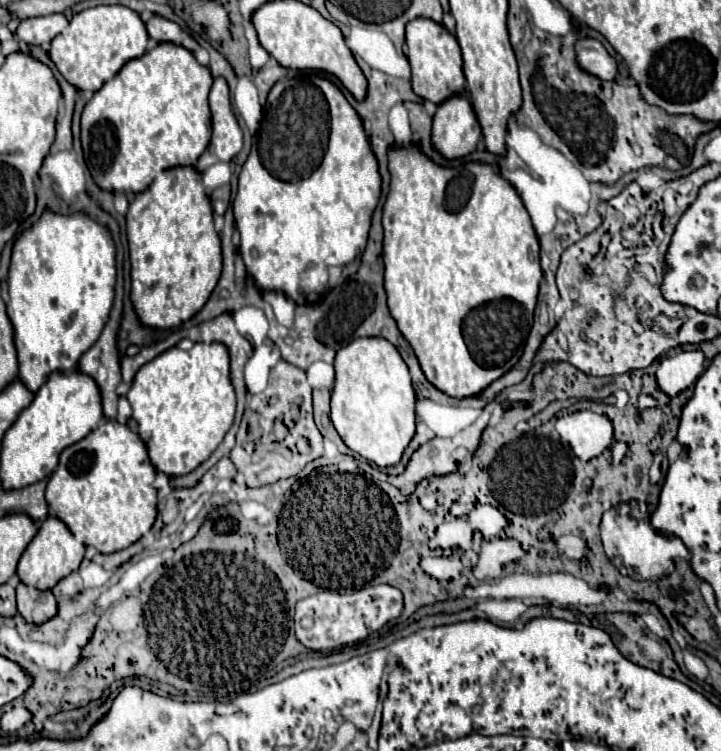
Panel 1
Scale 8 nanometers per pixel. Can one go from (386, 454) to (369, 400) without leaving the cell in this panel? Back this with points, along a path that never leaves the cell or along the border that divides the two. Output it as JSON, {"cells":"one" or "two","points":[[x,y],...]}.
{"cells":"one","points":[[375,427]]}

